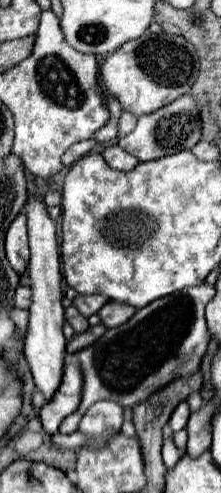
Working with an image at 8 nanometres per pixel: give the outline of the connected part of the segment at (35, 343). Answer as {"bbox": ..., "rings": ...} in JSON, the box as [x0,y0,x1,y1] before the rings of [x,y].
{"bbox":[25,198,67,402],"rings":[[[29,198],[25,204],[27,228],[29,228],[29,248],[31,248],[31,308],[29,308],[29,332],[25,336],[25,358],[29,360],[33,380],[37,390],[49,402],[53,394],[61,386],[63,368],[65,368],[65,346],[67,340],[63,336],[63,306],[61,306],[61,268],[59,268],[59,248],[55,236],[55,222],[47,214],[47,206],[41,198]]]}

